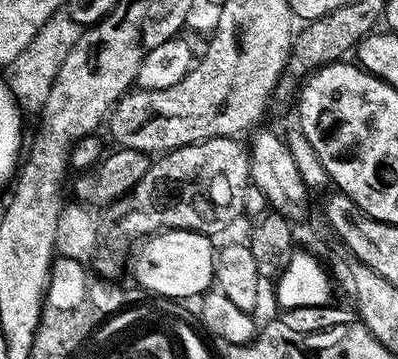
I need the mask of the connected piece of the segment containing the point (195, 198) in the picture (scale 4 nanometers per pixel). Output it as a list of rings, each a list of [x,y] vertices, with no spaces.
[[[206,137],[201,143],[186,144],[164,153],[152,161],[147,174],[128,193],[106,205],[111,220],[98,229],[98,246],[91,264],[94,271],[106,280],[115,280],[129,262],[132,246],[150,235],[169,229],[189,229],[190,232],[217,236],[223,233],[239,216],[244,215],[245,190],[250,184],[250,147],[240,137]]]

